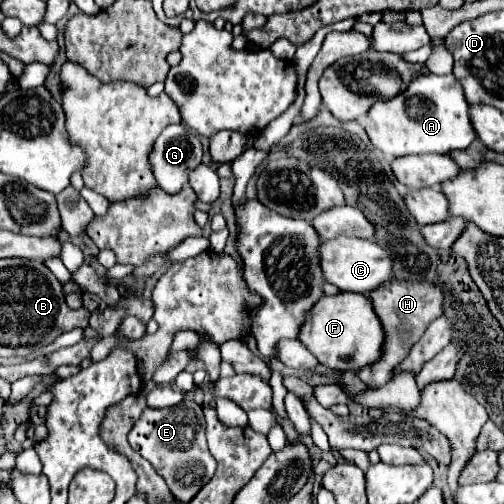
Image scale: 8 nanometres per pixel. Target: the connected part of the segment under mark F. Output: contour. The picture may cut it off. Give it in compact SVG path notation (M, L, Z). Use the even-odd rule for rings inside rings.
M342 292L338 296L324 296L318 300L312 312L308 312L306 324L302 326L298 338L320 360L322 366L340 372L358 372L380 360L384 346L384 328L374 312L372 300L366 294Z

